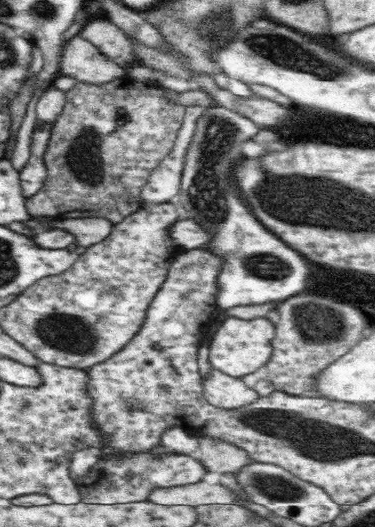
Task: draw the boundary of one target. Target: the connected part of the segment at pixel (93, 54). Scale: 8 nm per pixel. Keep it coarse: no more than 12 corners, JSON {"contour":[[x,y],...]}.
{"contour":[[79,34],[66,41],[59,73],[107,82],[126,69]]}

